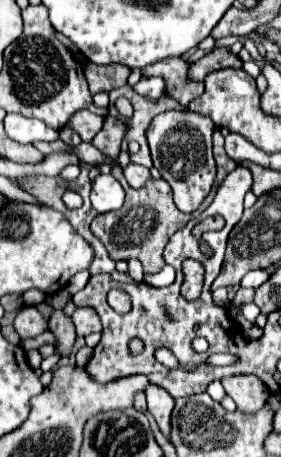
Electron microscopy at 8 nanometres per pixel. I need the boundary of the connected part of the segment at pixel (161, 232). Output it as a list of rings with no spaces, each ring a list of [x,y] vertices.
[[[81,142],[77,146],[77,156],[83,162],[91,162],[91,164],[109,164],[111,166],[111,174],[121,182],[121,186],[125,188],[127,196],[125,196],[125,204],[115,210],[115,212],[107,212],[107,214],[99,214],[93,222],[91,222],[91,230],[95,232],[95,236],[99,236],[99,240],[105,244],[109,256],[113,260],[131,260],[137,258],[143,264],[145,274],[157,274],[163,266],[163,250],[171,238],[171,234],[175,234],[179,228],[183,228],[191,218],[191,214],[183,214],[175,208],[173,196],[171,196],[171,186],[159,178],[159,180],[149,180],[143,188],[135,190],[127,184],[125,176],[123,176],[123,168],[107,158],[103,152],[99,152],[93,144],[89,142]]]

